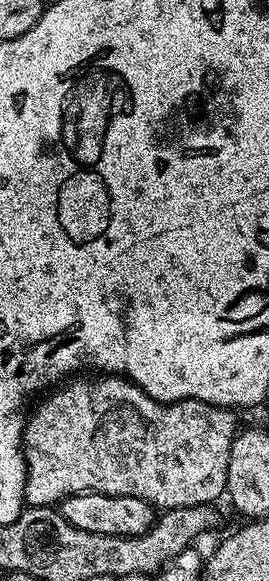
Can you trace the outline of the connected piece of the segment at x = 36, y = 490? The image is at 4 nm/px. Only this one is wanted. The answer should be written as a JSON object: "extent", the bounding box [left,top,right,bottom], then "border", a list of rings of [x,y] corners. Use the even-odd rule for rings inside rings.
{"extent":[24,375,238,511],"border":[[[88,375],[85,377],[88,377],[85,381],[72,379],[63,387],[49,392],[43,398],[45,401],[41,403],[40,409],[34,410],[35,408],[33,408],[30,416],[24,422],[24,462],[28,468],[24,500],[29,506],[56,507],[66,498],[73,497],[75,493],[105,493],[111,497],[137,497],[157,510],[163,511],[165,509],[177,509],[178,507],[212,505],[216,503],[219,497],[223,498],[225,496],[228,488],[230,447],[234,443],[238,432],[237,414],[233,410],[223,409],[221,405],[211,405],[201,401],[169,401],[167,403],[155,401],[150,399],[150,395],[146,395],[133,381],[129,381],[126,377],[115,375]]]}

